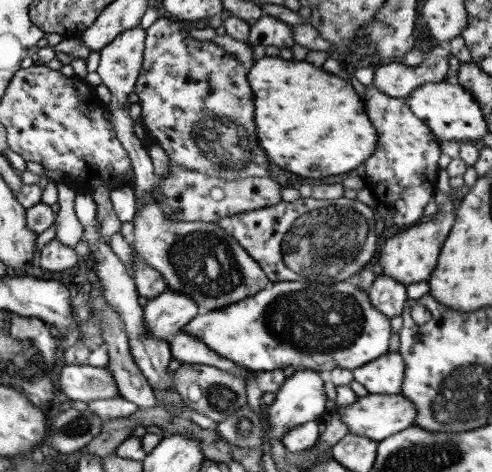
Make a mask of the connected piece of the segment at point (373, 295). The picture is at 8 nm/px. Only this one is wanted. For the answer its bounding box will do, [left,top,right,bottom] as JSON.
[367,275,407,320]

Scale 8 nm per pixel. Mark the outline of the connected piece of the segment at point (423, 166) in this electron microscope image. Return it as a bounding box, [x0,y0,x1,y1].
[364,84,441,228]

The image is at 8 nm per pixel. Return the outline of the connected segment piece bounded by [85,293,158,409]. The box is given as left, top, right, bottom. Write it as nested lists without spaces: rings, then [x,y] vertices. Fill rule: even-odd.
[[[90,293],[90,297],[86,299],[85,307],[90,312],[90,318],[101,328],[102,336],[109,352],[109,362],[111,362],[109,370],[113,372],[118,391],[121,393],[122,398],[137,404],[140,409],[157,406],[158,402],[154,392],[152,392],[152,388],[150,388],[150,384],[148,384],[148,380],[146,380],[146,376],[138,368],[138,365],[130,354],[128,337],[123,325],[124,321],[120,319],[118,312],[110,307],[104,295],[100,296],[100,293]]]

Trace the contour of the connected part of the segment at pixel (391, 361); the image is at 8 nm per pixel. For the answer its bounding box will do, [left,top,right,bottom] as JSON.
[354,351,406,394]

